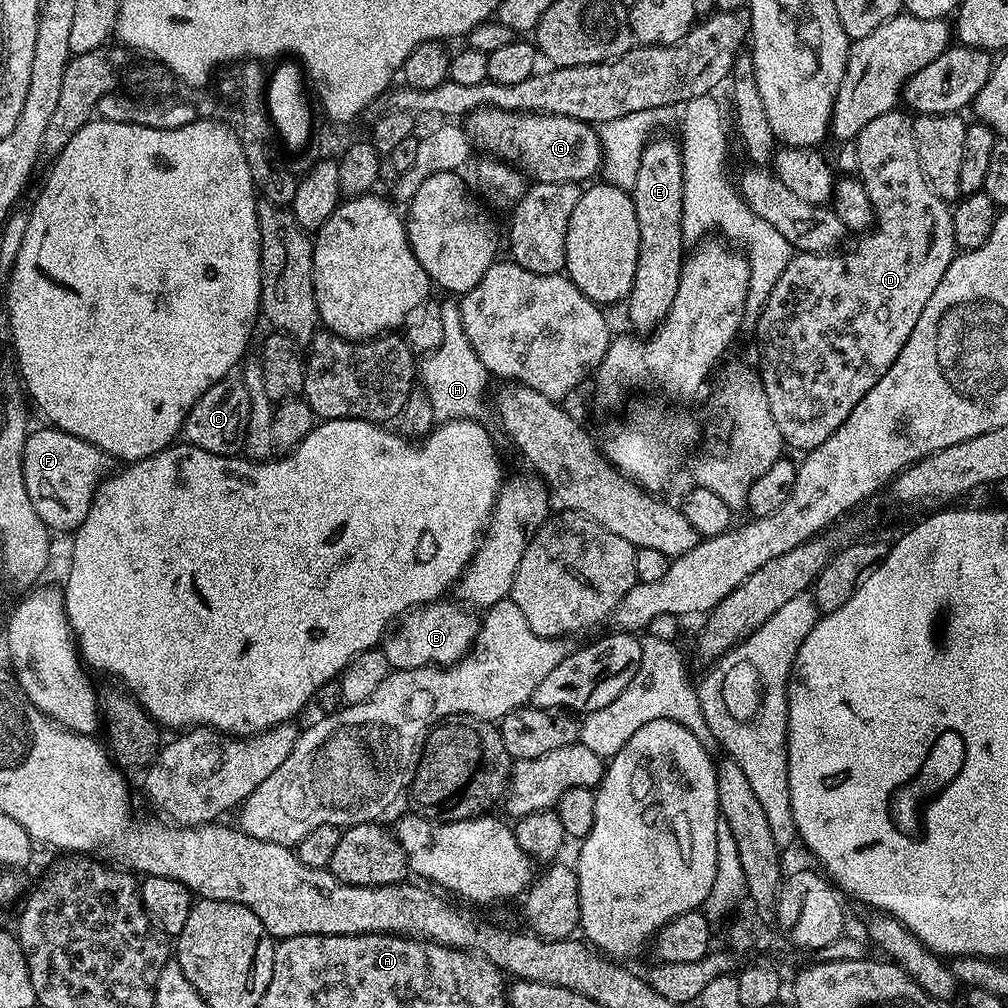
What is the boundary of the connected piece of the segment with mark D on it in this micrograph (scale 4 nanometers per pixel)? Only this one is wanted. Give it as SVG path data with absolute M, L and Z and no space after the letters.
M900 110L878 114L878 118L873 118L870 122L866 122L866 126L862 126L855 141L857 144L856 172L872 203L874 227L870 234L861 235L857 239L860 241L853 248L845 247L843 250L831 252L796 252L792 261L786 266L786 270L782 270L782 278L778 278L774 290L770 290L764 303L764 309L761 310L760 317L754 325L756 340L760 343L758 371L762 386L766 390L766 402L770 402L770 414L774 414L774 422L778 422L778 430L782 434L785 445L789 449L801 448L801 453L804 454L811 452L813 448L822 446L822 442L826 442L826 438L830 438L830 434L834 434L834 430L838 430L838 426L846 422L850 410L858 406L860 399L876 385L878 378L882 378L882 374L890 370L894 358L898 358L902 346L906 346L906 338L910 338L910 330L914 330L914 322L918 322L926 302L930 302L930 294L934 294L938 282L942 282L942 274L946 274L950 262L958 255L954 242L952 208L942 198L938 198L938 194L934 194L934 190L924 176L918 158L918 146L914 138L912 120L904 117Z

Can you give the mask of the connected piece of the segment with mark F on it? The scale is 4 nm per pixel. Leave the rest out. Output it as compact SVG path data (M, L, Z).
M51 426L43 427L37 432L36 429L29 431L26 438L22 454L22 478L26 482L26 494L30 494L30 502L34 502L38 518L42 518L49 530L72 534L86 518L96 489L109 475L110 457L82 438L74 438Z

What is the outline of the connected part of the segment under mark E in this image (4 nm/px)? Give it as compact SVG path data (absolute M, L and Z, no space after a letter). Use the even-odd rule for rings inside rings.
M655 137L650 140L639 159L635 186L630 190L638 217L639 248L638 265L635 266L631 294L626 301L628 318L635 331L651 333L659 327L681 281L681 266L684 264L686 245L682 234L682 162L679 143L672 137Z

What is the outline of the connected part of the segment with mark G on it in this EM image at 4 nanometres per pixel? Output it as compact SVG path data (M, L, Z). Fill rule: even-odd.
M489 107L480 108L467 117L466 131L479 149L482 147L489 151L487 152L489 155L519 164L525 173L534 174L533 179L541 184L556 181L568 183L568 176L570 176L570 183L572 183L572 176L580 176L584 180L584 174L588 176L588 172L596 176L597 174L592 171L592 166L598 164L596 158L603 158L602 150L596 150L596 145L600 143L599 131L583 120L566 118L564 115L500 111L500 109Z

